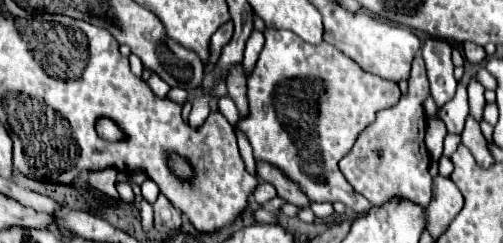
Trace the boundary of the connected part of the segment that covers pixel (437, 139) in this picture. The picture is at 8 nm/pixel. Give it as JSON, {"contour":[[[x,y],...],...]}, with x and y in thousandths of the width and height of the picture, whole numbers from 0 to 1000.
{"contour":[[[867,473],[851,481],[851,531],[847,531],[847,597],[851,597],[851,621],[859,638],[863,663],[875,654],[879,638],[879,580],[887,564],[887,523],[879,498],[871,498]]]}

